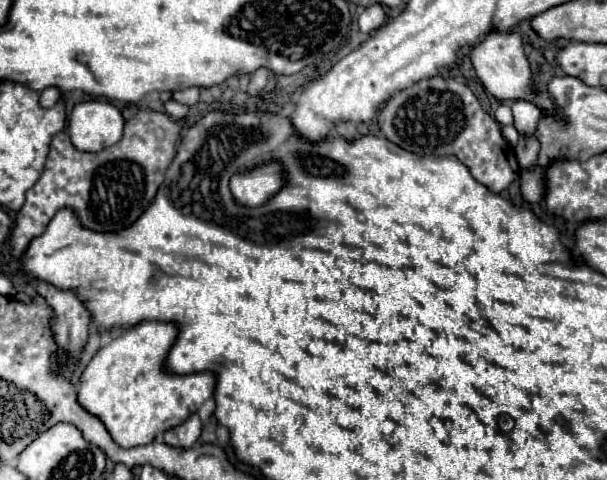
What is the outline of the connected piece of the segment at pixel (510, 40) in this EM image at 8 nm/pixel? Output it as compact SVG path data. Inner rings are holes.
M492 29L482 43L472 47L470 61L476 69L478 79L484 83L484 89L488 93L492 93L496 99L500 99L500 101L528 99L528 101L536 103L540 109L546 109L546 111L554 107L554 101L548 97L546 91L542 91L542 95L534 95L534 91L532 91L532 71L530 71L526 55L524 55L522 37L516 31Z

